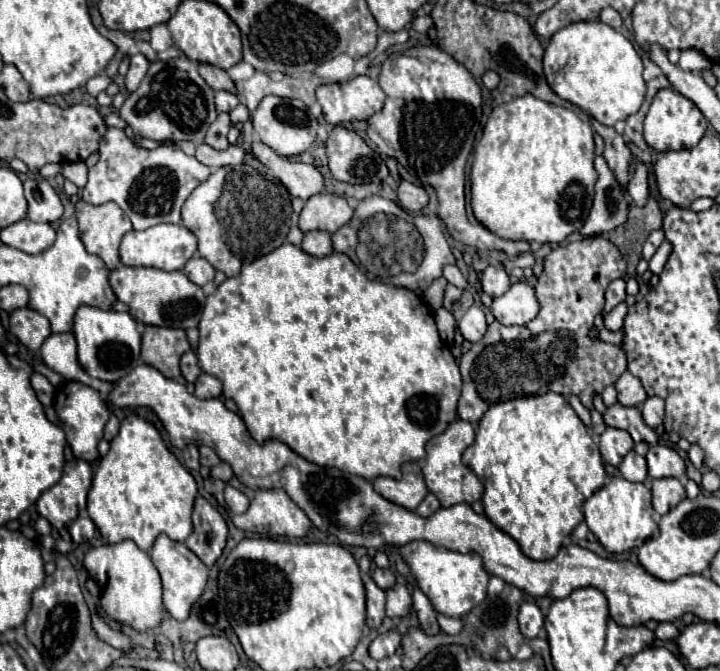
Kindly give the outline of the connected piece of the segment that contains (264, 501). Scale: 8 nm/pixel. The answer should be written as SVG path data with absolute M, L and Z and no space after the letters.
M236 477L230 481L230 485L240 489L250 499L250 507L244 515L230 513L230 519L238 529L252 531L258 535L270 535L272 533L272 535L284 535L284 537L304 537L308 533L308 529L312 527L306 513L282 489L268 489L268 491L266 489L248 489Z

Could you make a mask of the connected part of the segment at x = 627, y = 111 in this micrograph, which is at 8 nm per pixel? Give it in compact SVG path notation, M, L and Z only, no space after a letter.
M602 21L576 23L552 35L544 53L544 75L562 99L586 109L598 123L614 125L634 115L646 95L642 59L632 43Z

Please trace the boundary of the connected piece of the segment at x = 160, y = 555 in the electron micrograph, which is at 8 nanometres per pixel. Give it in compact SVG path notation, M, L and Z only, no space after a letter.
M160 535L154 543L154 547L148 551L154 567L158 569L162 577L162 587L164 587L164 607L166 611L178 619L184 621L190 615L192 605L200 599L200 595L206 589L208 581L208 567L184 545L178 541L172 541L168 535Z

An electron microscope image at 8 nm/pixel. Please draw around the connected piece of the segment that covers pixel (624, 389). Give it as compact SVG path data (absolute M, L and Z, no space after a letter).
M624 371L614 387L618 391L618 403L626 407L642 407L642 403L648 399L640 379L636 379L630 371Z

